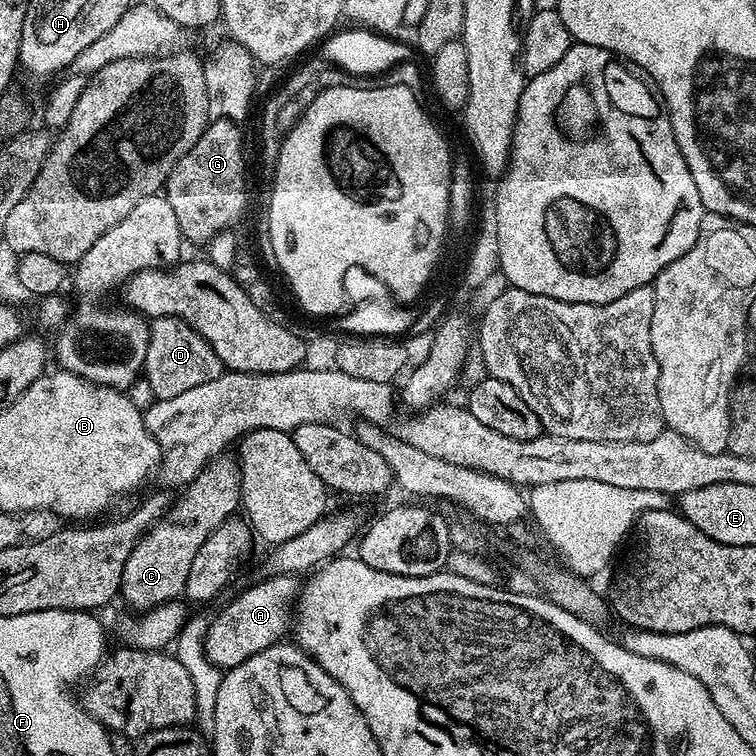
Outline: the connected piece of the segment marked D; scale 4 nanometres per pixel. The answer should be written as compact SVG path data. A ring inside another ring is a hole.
M157 316L148 324L142 376L145 381L148 379L148 388L155 399L174 398L185 390L194 390L194 386L202 386L202 382L218 378L221 371L222 365L214 350L185 320L176 316Z

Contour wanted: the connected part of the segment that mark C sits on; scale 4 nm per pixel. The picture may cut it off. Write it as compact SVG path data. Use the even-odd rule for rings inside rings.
M228 454L209 461L204 469L188 484L180 496L171 501L162 519L156 521L134 546L122 570L119 595L136 614L150 611L159 604L175 601L184 596L186 577L190 575L190 562L206 538L222 522L237 515L240 503L240 466Z

